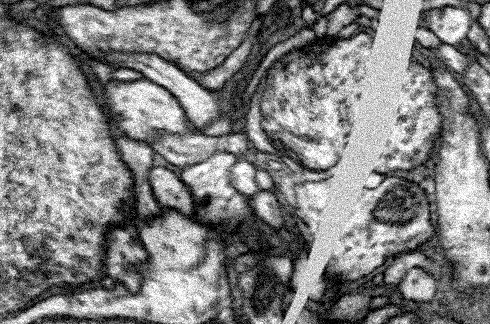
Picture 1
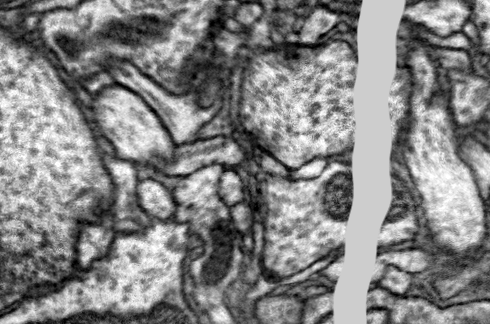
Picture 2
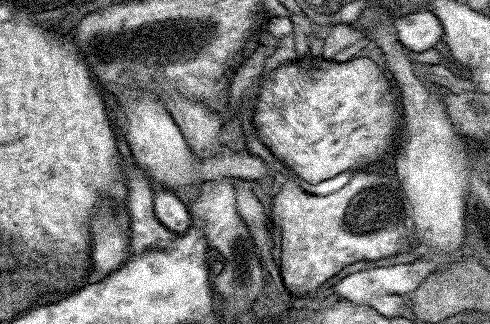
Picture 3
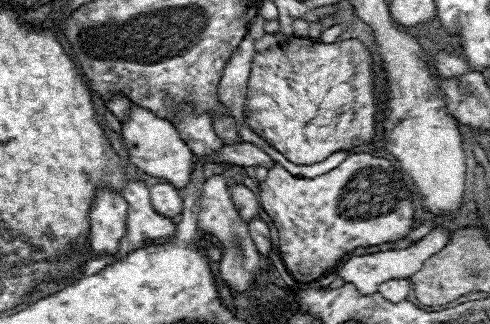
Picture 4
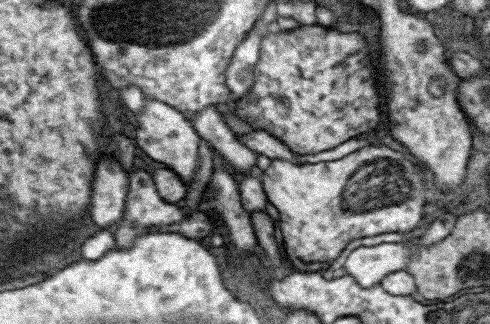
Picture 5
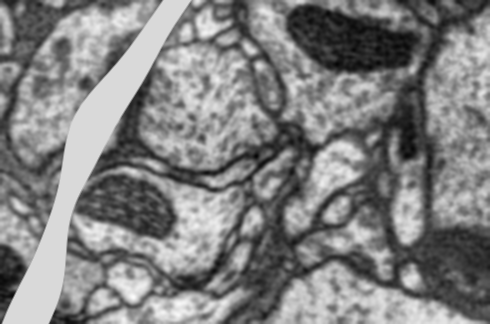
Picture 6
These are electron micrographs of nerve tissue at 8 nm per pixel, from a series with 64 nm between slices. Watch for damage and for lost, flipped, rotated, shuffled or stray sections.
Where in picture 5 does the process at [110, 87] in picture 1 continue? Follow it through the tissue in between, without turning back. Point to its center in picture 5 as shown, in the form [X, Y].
[163, 133]

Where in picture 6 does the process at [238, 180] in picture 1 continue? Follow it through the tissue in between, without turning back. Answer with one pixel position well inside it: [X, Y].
[252, 222]

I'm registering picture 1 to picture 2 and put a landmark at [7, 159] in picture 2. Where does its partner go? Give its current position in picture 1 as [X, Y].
[25, 147]

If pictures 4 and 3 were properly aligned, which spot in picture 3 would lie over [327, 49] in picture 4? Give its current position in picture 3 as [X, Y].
[339, 68]

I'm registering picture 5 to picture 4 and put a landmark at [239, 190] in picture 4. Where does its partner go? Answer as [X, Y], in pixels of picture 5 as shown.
[243, 176]

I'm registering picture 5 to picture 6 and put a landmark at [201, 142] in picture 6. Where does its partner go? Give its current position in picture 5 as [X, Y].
[313, 121]

